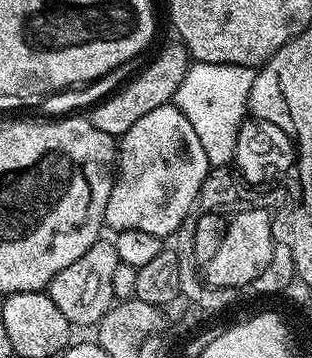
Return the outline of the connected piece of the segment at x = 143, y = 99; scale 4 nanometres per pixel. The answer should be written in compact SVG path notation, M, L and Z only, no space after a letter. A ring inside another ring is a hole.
M173 41L169 47L164 47L144 68L140 71L140 76L137 79L129 81L125 87L120 87L113 93L109 99L104 99L96 108L90 112L90 118L94 129L102 129L102 133L110 133L114 136L121 136L126 133L126 129L130 129L130 125L134 125L134 121L139 121L141 117L146 117L146 113L150 113L153 109L159 107L167 107L175 100L178 93L178 85L182 85L182 77L186 77L190 66L190 56L185 49L183 43L179 41Z

